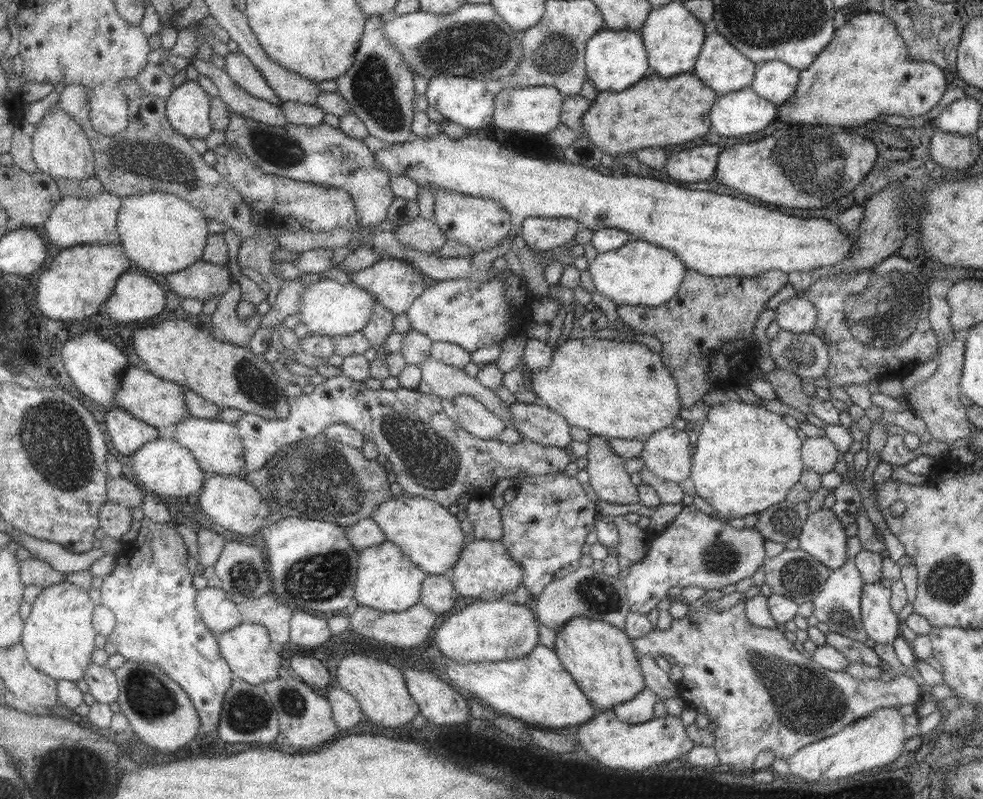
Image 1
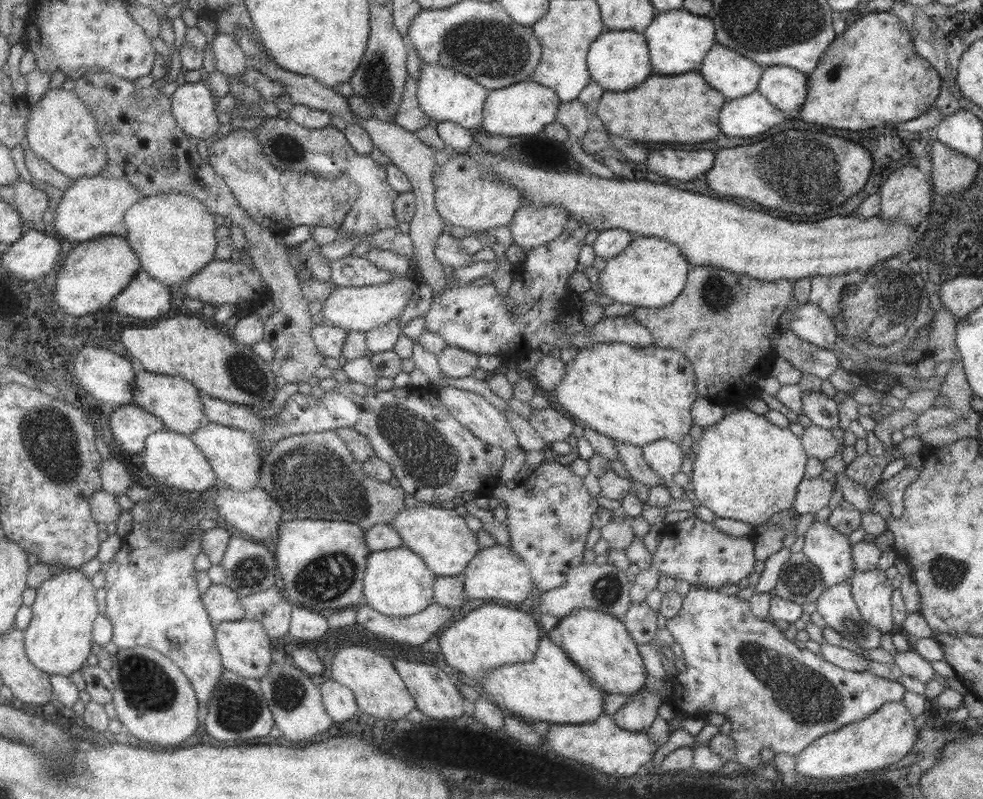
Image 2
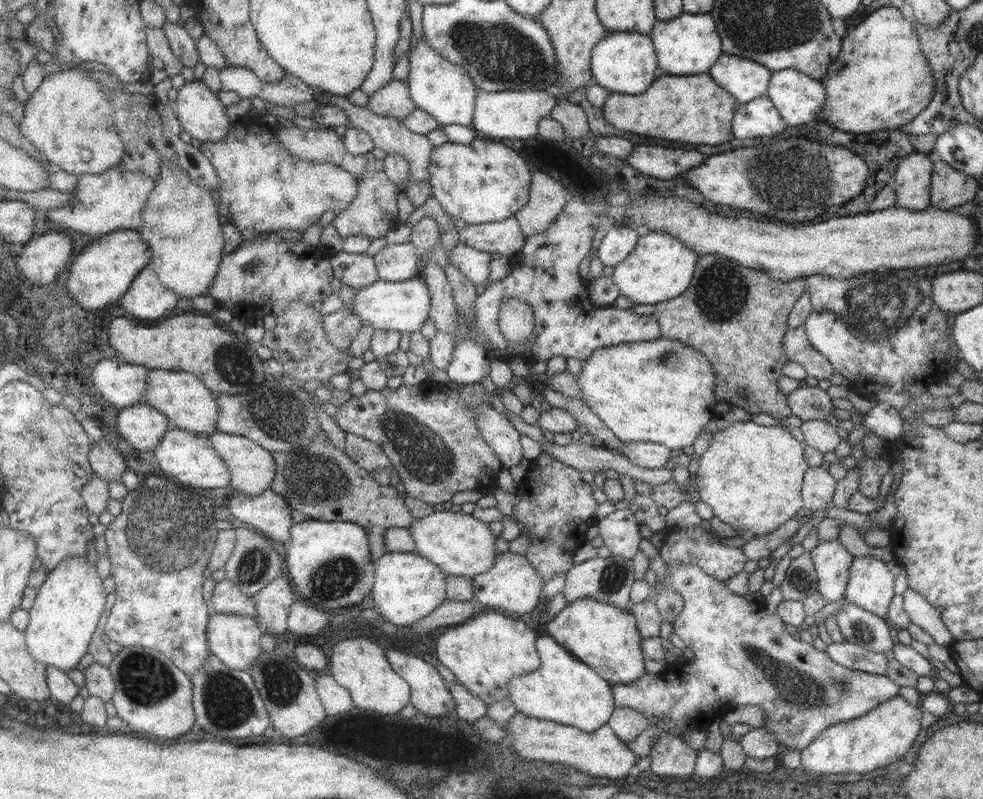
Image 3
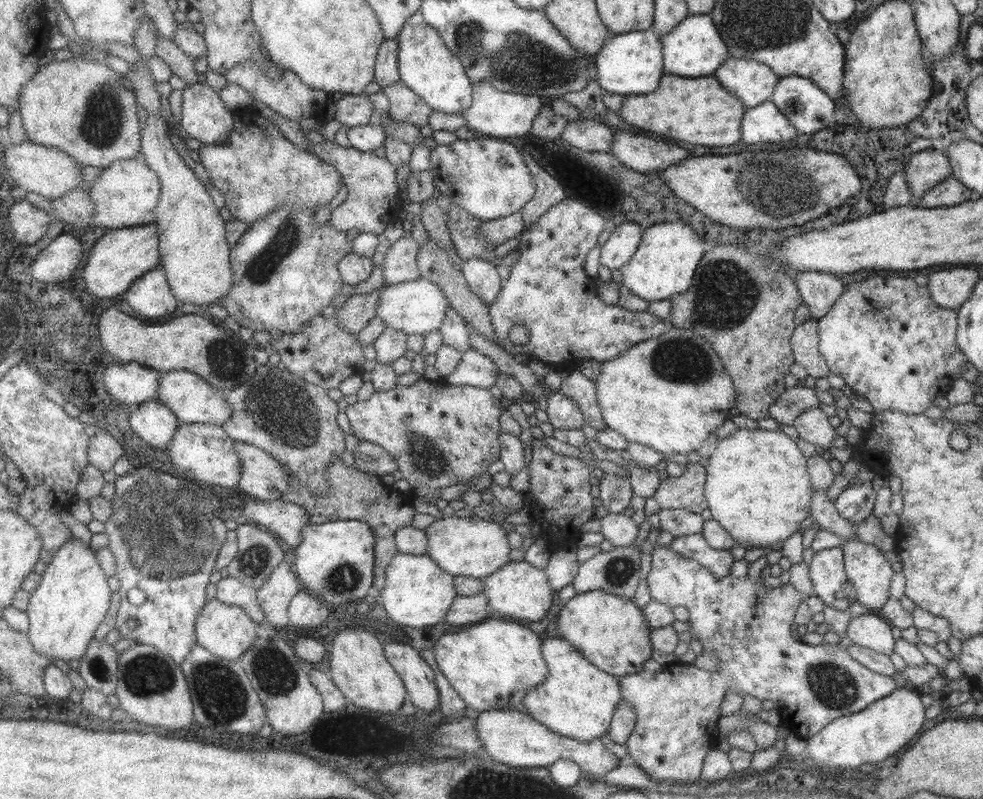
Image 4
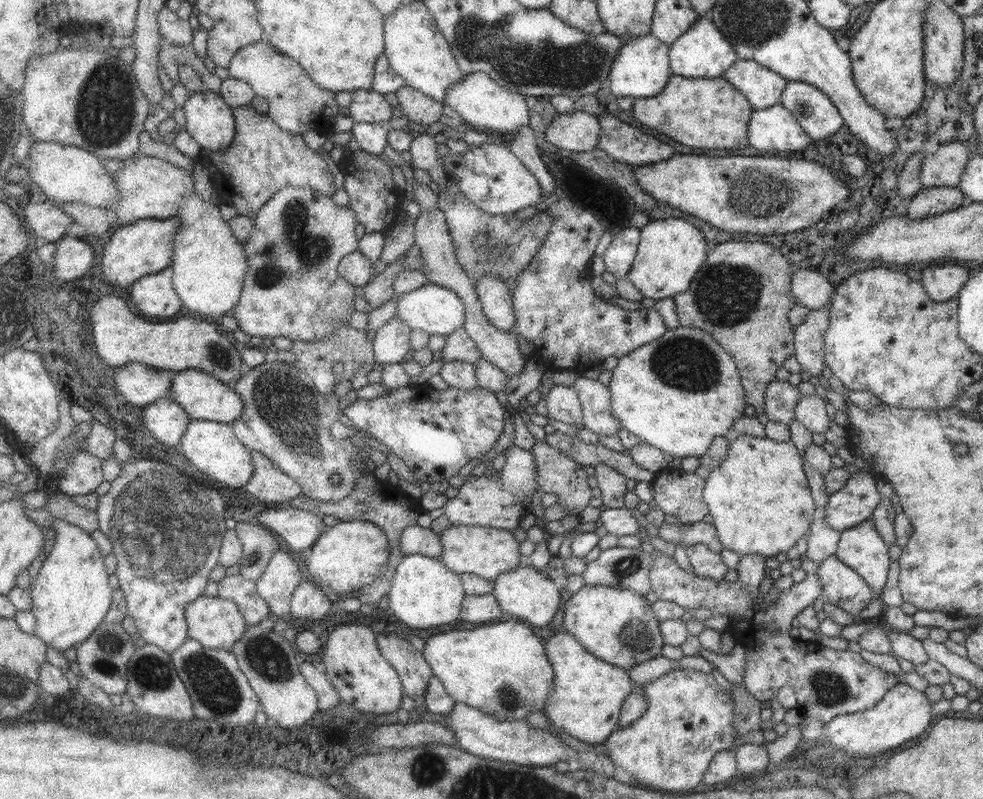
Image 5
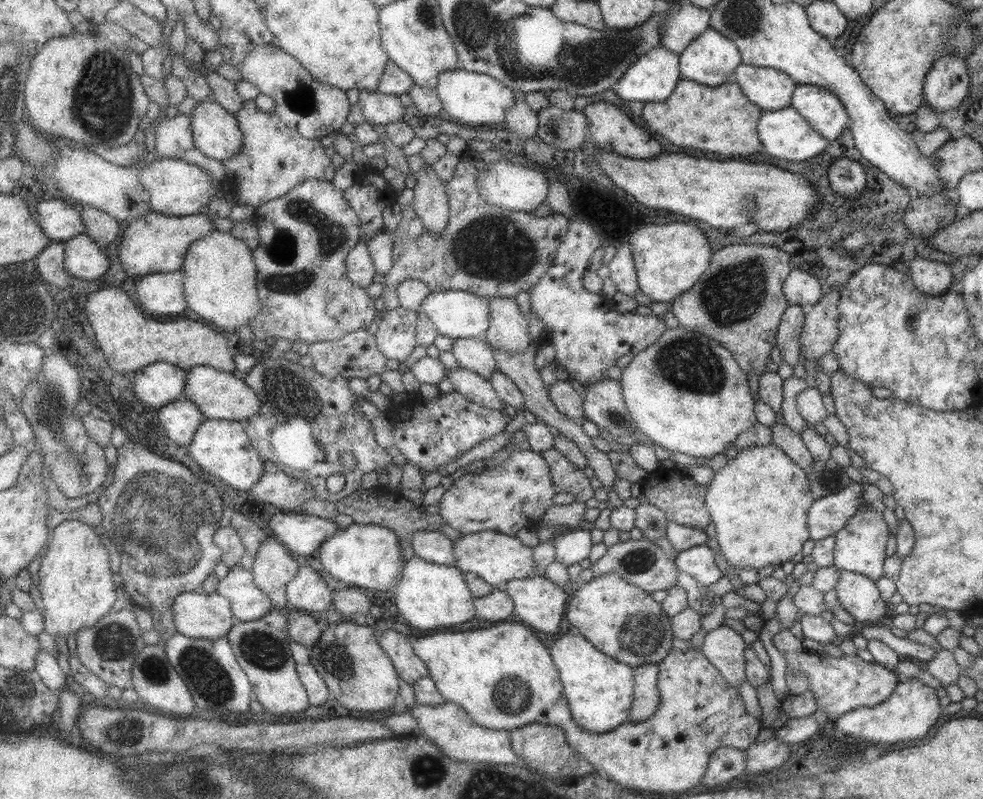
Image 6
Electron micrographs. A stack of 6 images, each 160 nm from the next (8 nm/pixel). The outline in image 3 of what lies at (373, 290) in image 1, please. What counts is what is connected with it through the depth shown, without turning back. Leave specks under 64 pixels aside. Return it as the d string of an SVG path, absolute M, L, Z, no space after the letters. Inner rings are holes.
M342 251L329 258L333 276L341 281L341 285L356 289L369 287L378 280L373 257L366 253L349 254Z

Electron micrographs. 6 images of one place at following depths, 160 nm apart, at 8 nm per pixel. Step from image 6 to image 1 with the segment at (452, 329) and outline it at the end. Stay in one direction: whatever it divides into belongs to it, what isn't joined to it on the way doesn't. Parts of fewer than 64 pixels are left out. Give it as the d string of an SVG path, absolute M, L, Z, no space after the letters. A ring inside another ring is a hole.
M319 280L309 284L301 295L301 305L297 306L299 323L303 323L309 333L320 335L350 335L359 332L369 321L373 311L373 301L376 299L366 290L349 284L339 284L333 280Z

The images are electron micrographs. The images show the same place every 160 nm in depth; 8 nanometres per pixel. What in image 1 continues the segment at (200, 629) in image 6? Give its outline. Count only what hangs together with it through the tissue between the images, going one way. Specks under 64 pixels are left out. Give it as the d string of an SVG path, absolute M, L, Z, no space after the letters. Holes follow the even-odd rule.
M242 621L241 624L220 632L215 637L219 654L228 664L233 676L252 685L261 685L278 676L277 670L281 666L281 658L279 658L279 652L271 647L272 640L268 637L267 629L264 626Z

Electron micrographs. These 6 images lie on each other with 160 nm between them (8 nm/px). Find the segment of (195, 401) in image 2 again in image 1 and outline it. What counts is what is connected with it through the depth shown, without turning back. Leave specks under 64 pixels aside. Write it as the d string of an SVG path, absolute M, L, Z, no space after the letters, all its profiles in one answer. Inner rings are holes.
M131 364L117 389L115 405L131 411L137 418L156 427L160 433L170 434L178 422L190 416L184 394L181 394L183 389L175 382L157 378L149 371L141 370L136 364Z

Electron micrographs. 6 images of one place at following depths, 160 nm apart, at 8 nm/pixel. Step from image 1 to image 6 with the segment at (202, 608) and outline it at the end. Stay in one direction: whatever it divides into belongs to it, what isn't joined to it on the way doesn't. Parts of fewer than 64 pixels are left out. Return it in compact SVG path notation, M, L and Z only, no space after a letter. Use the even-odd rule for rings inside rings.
M239 564L230 567L228 573L223 578L219 579L214 592L220 594L229 601L231 614L238 621L245 622L261 619L269 612L269 609L273 608L270 603L270 598L255 586L251 570L245 570L241 568Z

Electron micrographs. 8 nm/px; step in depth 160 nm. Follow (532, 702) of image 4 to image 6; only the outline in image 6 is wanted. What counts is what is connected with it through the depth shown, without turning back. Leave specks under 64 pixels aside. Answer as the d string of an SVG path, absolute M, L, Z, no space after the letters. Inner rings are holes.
M576 631L563 634L548 650L557 667L570 716L577 726L601 734L628 720L634 689L632 667L603 654Z

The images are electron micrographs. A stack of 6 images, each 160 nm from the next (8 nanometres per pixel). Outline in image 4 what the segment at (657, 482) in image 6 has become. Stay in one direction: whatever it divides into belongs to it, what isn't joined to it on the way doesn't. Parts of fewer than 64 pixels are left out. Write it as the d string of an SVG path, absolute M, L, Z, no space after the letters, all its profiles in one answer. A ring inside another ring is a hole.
M687 462L680 476L666 476L652 494L660 509L683 509L700 513L707 508L703 494L706 470L699 463Z

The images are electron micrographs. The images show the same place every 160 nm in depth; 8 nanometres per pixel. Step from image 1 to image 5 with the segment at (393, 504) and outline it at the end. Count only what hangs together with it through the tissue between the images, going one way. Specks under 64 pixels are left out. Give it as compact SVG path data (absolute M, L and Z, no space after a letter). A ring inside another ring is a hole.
M455 526L439 534L442 546L442 556L439 560L445 568L456 572L476 574L478 577L493 581L502 572L509 572L519 564L519 542L515 540L512 531L481 526Z

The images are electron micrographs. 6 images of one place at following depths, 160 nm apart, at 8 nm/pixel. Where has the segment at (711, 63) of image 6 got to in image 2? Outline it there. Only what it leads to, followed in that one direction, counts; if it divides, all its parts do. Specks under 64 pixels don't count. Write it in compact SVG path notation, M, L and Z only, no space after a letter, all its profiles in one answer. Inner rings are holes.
M682 8L657 12L643 34L653 70L662 75L677 75L691 70L698 71L703 57L716 43L715 28L709 17L691 14Z

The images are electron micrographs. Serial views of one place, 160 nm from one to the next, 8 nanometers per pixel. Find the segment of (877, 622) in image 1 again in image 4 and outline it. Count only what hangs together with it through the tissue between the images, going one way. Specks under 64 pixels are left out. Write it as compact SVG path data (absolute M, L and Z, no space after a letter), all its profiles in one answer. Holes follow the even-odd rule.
M856 536L843 542L844 569L857 593L857 601L869 612L878 613L888 599L893 569L883 551L872 544L861 542Z

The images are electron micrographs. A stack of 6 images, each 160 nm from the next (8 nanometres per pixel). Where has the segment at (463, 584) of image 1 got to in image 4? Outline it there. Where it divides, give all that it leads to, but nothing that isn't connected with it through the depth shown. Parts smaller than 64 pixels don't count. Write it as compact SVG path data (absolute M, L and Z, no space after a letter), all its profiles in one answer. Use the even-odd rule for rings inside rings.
M507 561L495 572L483 578L482 593L488 598L492 614L501 612L503 618L511 616L516 622L539 622L552 605L553 592L544 569L533 568L525 561Z

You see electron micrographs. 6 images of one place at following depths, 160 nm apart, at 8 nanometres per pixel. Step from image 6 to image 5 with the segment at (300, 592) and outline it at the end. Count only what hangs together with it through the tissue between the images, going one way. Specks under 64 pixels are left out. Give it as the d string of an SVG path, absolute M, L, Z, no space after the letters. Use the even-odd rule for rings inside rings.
M313 580L298 582L290 596L289 618L319 620L327 614L332 599L333 596L323 594Z

